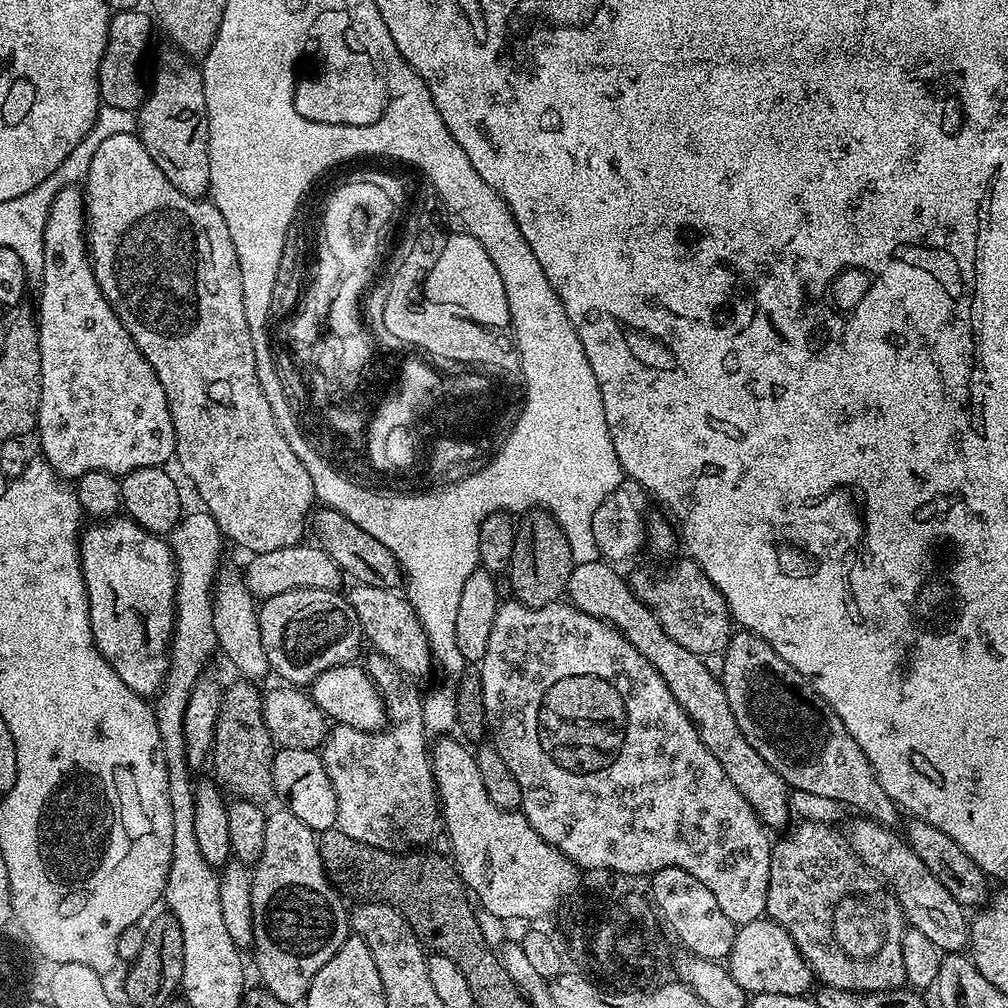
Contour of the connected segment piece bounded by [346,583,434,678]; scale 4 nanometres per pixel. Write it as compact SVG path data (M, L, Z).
M353 583L351 587L346 592L348 601L350 606L354 606L354 614L358 614L365 641L369 645L372 643L371 647L375 651L390 658L396 671L403 672L409 678L424 676L434 668L428 635L407 595L401 594L395 588L379 588L357 583Z

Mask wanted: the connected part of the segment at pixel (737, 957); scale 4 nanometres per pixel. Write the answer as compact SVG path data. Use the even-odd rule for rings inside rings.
M761 918L739 925L732 952L726 961L734 982L749 994L786 994L803 996L813 987L812 967L804 961L794 938L778 922ZM812 984L812 985L811 985Z

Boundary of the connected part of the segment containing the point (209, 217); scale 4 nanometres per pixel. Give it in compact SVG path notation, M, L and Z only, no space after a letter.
M113 134L102 142L102 147L94 154L94 162L90 162L88 179L83 181L84 207L86 209L86 235L88 238L88 254L92 261L94 278L102 290L102 294L110 302L114 314L126 326L130 338L142 350L146 362L158 374L158 382L162 382L162 390L166 390L166 402L172 415L172 425L176 435L175 463L180 463L182 471L188 475L190 483L196 487L200 495L203 511L209 512L218 522L225 537L233 540L248 554L278 550L286 546L301 543L306 536L306 521L317 503L314 494L314 482L302 466L298 454L290 450L290 442L286 442L286 434L278 430L278 422L274 418L274 410L270 410L270 402L266 402L266 394L262 394L262 386L258 382L258 370L254 358L254 342L250 338L250 326L246 326L246 310L242 306L242 270L238 266L238 250L234 250L234 238L230 238L230 226L226 226L226 218L216 209L208 198L197 198L182 194L162 170L158 170L158 162L150 158L146 146L142 146L139 135Z

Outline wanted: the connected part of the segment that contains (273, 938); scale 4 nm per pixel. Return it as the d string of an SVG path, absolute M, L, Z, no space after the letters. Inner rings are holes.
M287 810L267 813L264 853L252 868L252 909L254 910L254 938L252 948L256 952L256 968L260 971L259 983L268 989L278 1002L296 1006L310 990L314 974L338 954L338 950L350 935L350 912L340 899L331 880L324 873L317 833L306 822L294 818Z

